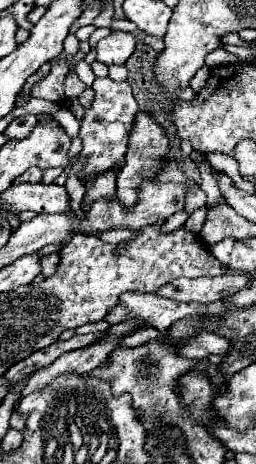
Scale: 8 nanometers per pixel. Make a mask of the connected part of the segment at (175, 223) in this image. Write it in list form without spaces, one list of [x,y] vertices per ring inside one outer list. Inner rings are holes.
[[[181,210],[181,212],[173,214],[169,220],[165,220],[165,224],[163,224],[163,232],[173,232],[173,230],[181,228],[181,226],[185,224],[185,220],[187,220],[187,218],[189,218],[189,214],[187,214],[185,210]]]

